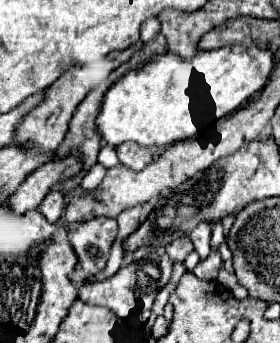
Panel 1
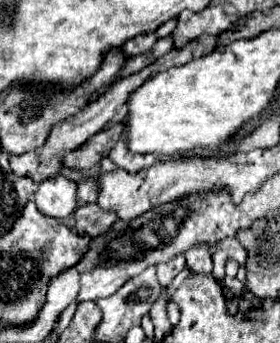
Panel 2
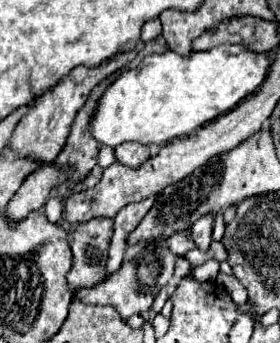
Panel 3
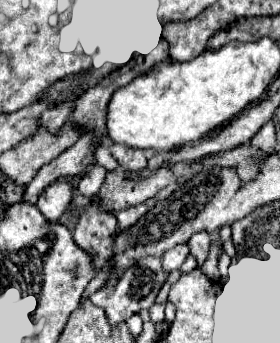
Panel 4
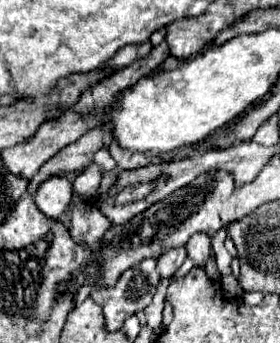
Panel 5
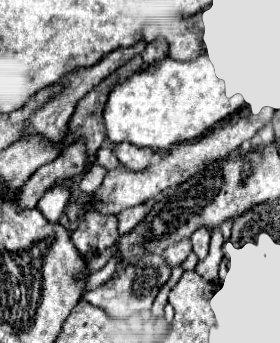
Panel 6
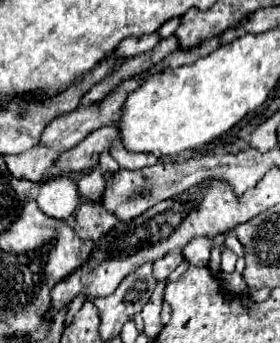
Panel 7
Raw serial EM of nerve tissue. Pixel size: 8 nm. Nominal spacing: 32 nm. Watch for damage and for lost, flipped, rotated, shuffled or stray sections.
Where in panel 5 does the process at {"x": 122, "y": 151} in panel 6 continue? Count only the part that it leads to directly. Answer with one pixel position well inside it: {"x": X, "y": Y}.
{"x": 127, "y": 160}

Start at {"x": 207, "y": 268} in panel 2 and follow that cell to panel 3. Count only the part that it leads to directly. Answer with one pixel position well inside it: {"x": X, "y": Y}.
{"x": 202, "y": 234}

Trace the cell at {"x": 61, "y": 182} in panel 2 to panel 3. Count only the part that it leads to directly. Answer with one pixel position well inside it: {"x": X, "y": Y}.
{"x": 54, "y": 208}

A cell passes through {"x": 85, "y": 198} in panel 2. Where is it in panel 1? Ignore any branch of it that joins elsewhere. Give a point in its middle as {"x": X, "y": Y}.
{"x": 92, "y": 180}

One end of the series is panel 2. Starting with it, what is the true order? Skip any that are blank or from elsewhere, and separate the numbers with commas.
2, 7, 5, 4, 6, 1, 3

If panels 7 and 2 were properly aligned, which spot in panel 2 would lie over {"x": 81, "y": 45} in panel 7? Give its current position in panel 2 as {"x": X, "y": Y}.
{"x": 83, "y": 45}

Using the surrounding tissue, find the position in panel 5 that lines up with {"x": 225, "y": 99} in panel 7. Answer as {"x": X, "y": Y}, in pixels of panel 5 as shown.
{"x": 225, "y": 96}

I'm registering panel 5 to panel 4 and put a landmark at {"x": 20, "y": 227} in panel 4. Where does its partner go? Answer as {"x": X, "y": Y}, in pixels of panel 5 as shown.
{"x": 19, "y": 225}

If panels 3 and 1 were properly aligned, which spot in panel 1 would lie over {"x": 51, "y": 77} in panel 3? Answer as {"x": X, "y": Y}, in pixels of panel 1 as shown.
{"x": 52, "y": 74}

